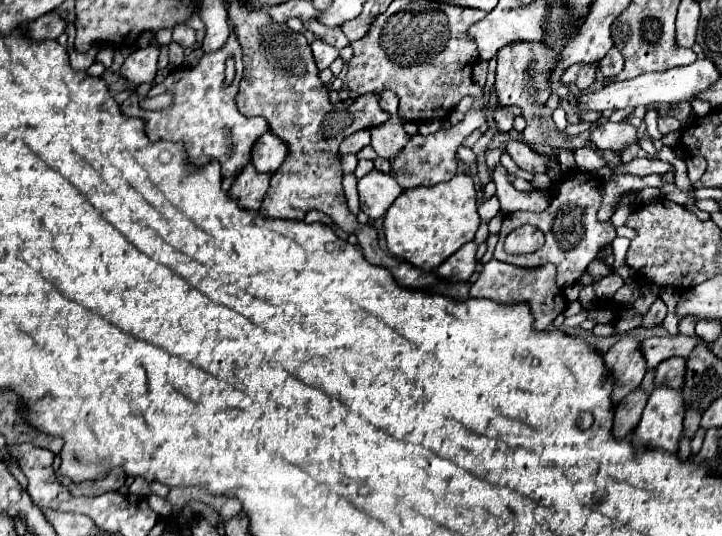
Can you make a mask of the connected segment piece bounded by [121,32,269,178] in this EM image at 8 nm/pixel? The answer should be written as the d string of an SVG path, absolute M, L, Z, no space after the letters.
M233 32L221 50L213 54L203 54L201 62L195 68L177 68L165 78L165 82L151 88L149 96L157 96L163 92L169 92L173 96L173 104L169 108L157 112L141 110L135 94L131 94L121 104L121 114L141 118L145 122L145 132L149 140L157 138L167 142L183 142L187 162L191 166L205 166L211 160L217 160L221 164L223 178L235 176L249 164L253 144L269 130L265 118L247 118L237 110L235 96L239 88L239 78L233 82L233 86L223 88L227 56L241 60L241 46Z

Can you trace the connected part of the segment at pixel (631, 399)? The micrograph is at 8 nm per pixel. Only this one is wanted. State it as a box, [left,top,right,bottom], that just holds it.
[613,388,647,438]

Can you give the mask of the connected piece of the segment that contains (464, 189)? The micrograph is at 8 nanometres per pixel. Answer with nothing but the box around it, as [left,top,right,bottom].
[383,174,479,270]

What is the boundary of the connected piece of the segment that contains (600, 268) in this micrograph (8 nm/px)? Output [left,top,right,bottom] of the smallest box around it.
[587,260,613,280]

